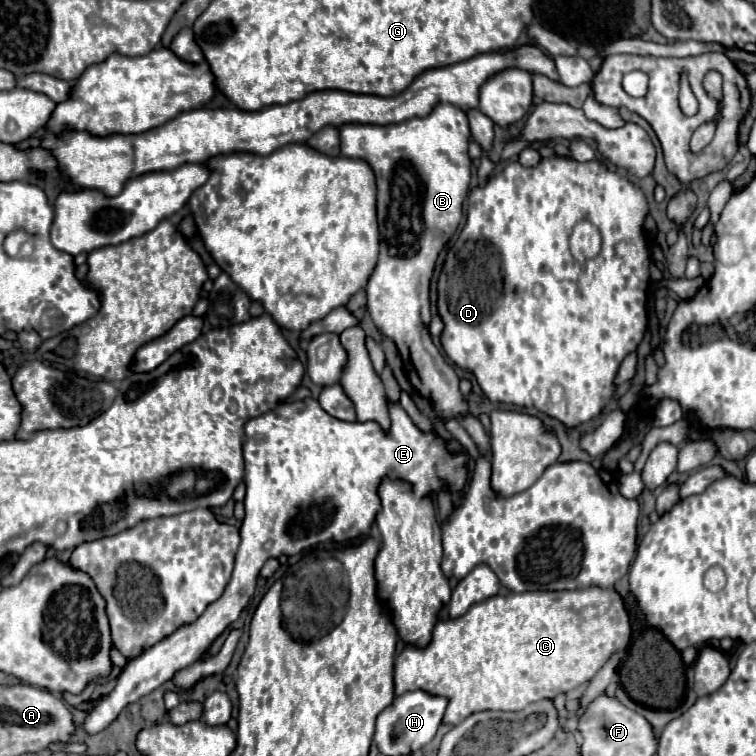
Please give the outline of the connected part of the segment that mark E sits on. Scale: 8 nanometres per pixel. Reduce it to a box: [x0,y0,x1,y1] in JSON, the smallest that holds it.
[83,397,469,735]

